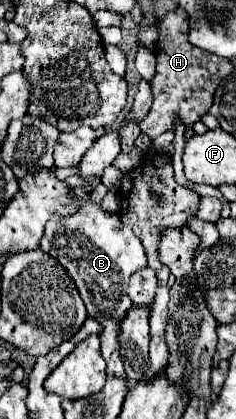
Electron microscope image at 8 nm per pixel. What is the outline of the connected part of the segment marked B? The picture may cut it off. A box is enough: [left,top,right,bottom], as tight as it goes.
[40,186,146,390]

